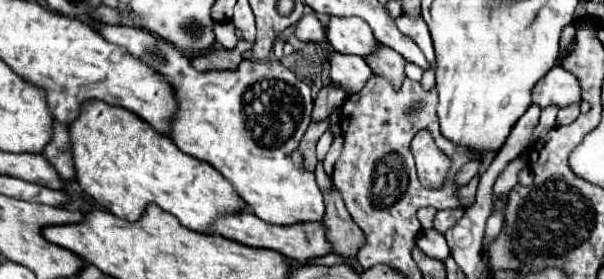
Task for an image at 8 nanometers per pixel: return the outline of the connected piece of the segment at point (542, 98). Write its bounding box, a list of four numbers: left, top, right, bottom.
[532,65,582,109]

